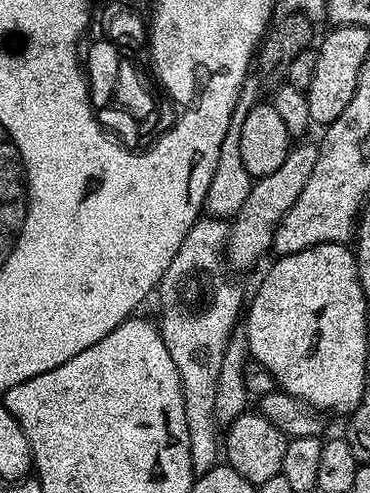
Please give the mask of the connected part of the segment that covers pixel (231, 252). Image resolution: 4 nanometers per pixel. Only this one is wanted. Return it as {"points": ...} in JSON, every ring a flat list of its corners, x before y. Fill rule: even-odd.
{"points":[[297,142,290,147,287,158,283,158,280,164,272,174,260,177,252,185,247,200,243,202,242,208,232,217,229,226,229,242,225,245,225,254,227,264,232,268,249,268,252,264,257,264,268,253,273,246,273,235,277,229,277,223,283,218,283,214,287,214,287,210,291,210,291,206,295,206,295,198,299,198,299,194,303,194,303,186,307,186,307,178,311,178,311,170,315,167,315,158,317,157,318,145,301,144,305,142]]}

